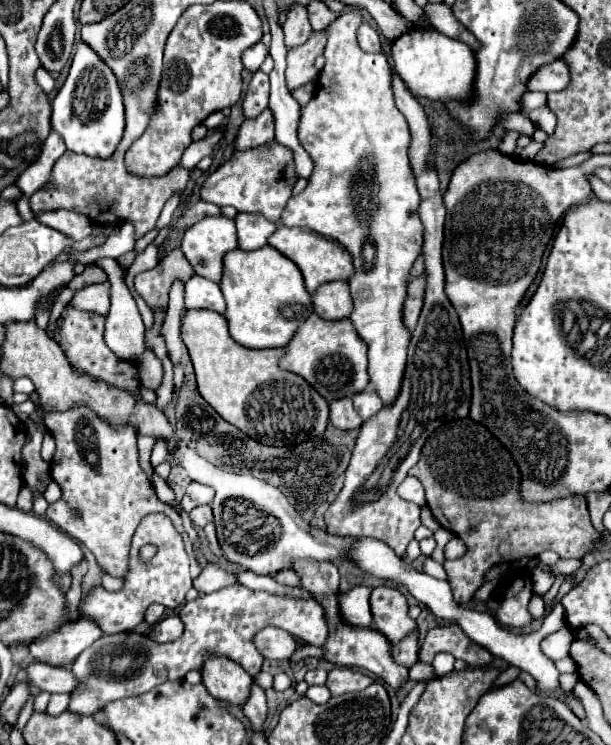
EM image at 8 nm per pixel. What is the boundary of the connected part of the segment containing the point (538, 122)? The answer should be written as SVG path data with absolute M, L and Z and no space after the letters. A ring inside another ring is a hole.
M542 106L542 108L536 108L536 110L530 110L530 120L534 122L534 126L542 128L548 136L554 132L554 122L556 122L556 116L554 112L548 108L548 106Z

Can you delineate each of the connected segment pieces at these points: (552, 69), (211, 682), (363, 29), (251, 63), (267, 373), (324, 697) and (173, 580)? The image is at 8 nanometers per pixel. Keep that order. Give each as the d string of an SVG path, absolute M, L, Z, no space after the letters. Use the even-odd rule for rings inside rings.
M564 60L542 66L528 82L528 90L540 92L560 92L570 84L570 70Z
M208 658L202 666L202 684L220 702L244 706L250 696L252 676L230 658Z
M368 24L360 26L360 30L358 30L358 42L360 42L360 48L362 48L364 52L382 52L380 36L378 36L378 32L376 32L372 26L368 26Z
M258 42L256 46L250 46L248 50L244 50L244 54L242 54L242 64L244 64L246 70L256 72L256 70L260 68L260 64L264 62L264 58L266 58L266 48L264 48L262 42Z
M188 310L182 320L182 340L190 352L198 390L202 398L230 424L240 428L246 436L268 446L294 446L312 438L320 438L328 426L328 402L302 378L292 372L280 370L278 360L286 354L284 348L250 350L240 346L228 334L228 322L210 310Z
M310 686L308 692L306 692L306 696L308 696L312 702L316 702L316 704L324 704L324 702L328 702L330 692L328 692L326 686Z
M148 514L142 518L140 526L134 532L132 546L130 546L128 572L124 576L122 588L118 592L108 592L102 586L92 586L82 602L80 616L98 624L104 634L134 630L140 622L144 622L144 612L150 604L162 604L170 610L182 606L186 592L192 588L188 566L190 566L190 560L184 550L182 536L176 532L170 518L164 514ZM150 542L158 546L158 552L148 564L142 564L138 560L138 550Z

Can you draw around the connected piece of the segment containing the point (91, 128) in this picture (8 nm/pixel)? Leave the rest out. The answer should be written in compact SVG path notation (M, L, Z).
M84 42L78 44L66 82L52 100L50 124L52 130L64 140L66 150L102 160L114 154L122 138L124 104L122 104L120 86L116 82L116 76L108 72L108 66L104 66L104 62L96 58L96 52L88 50Z

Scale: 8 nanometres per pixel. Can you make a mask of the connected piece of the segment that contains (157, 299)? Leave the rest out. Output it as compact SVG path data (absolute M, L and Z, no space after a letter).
M174 248L172 252L168 252L168 258L164 258L156 268L136 274L134 290L152 310L166 310L170 286L176 280L186 282L192 276L194 268L188 264L184 252L180 248Z

